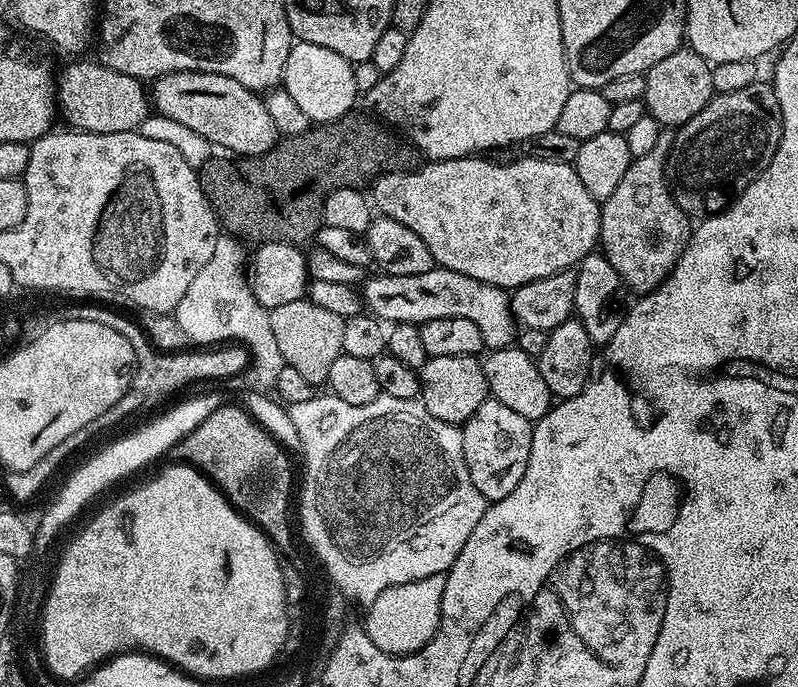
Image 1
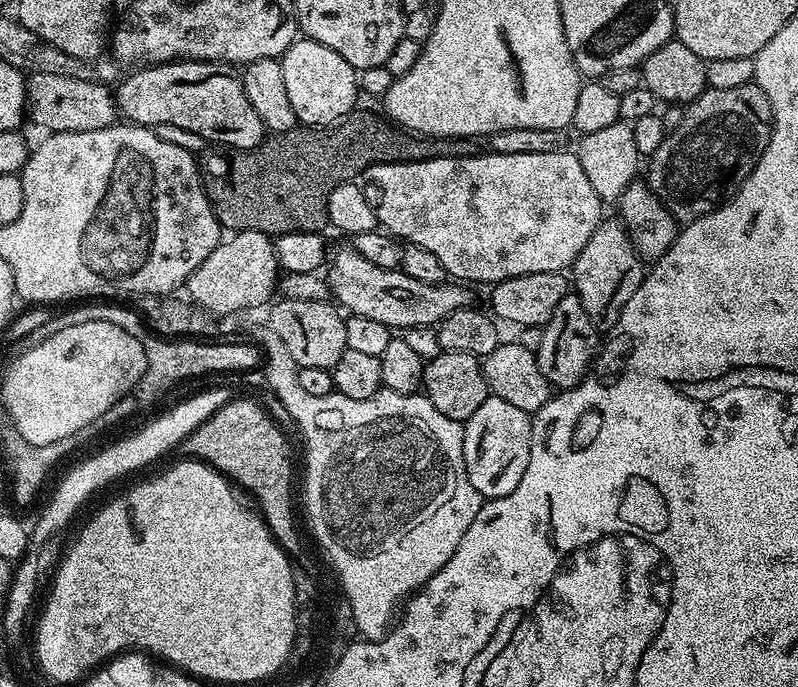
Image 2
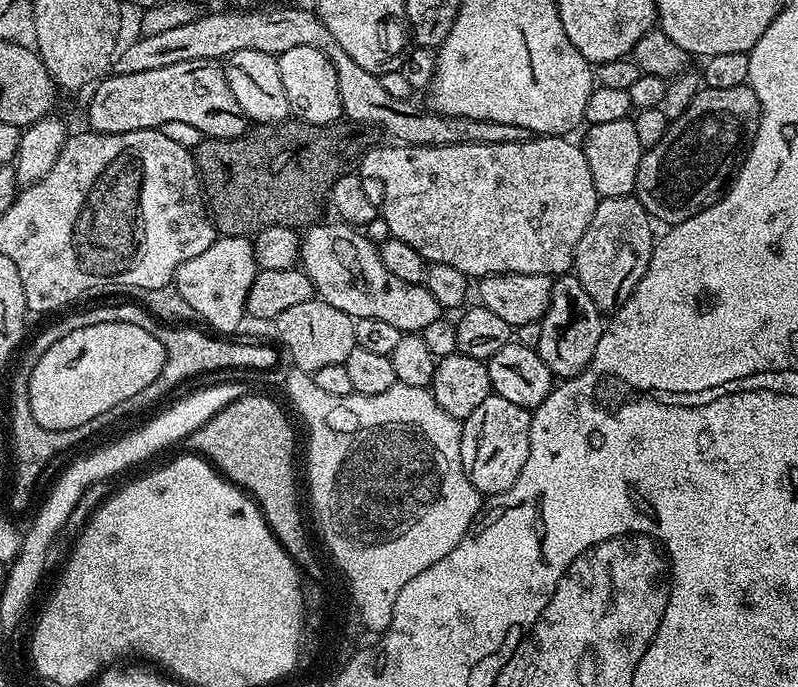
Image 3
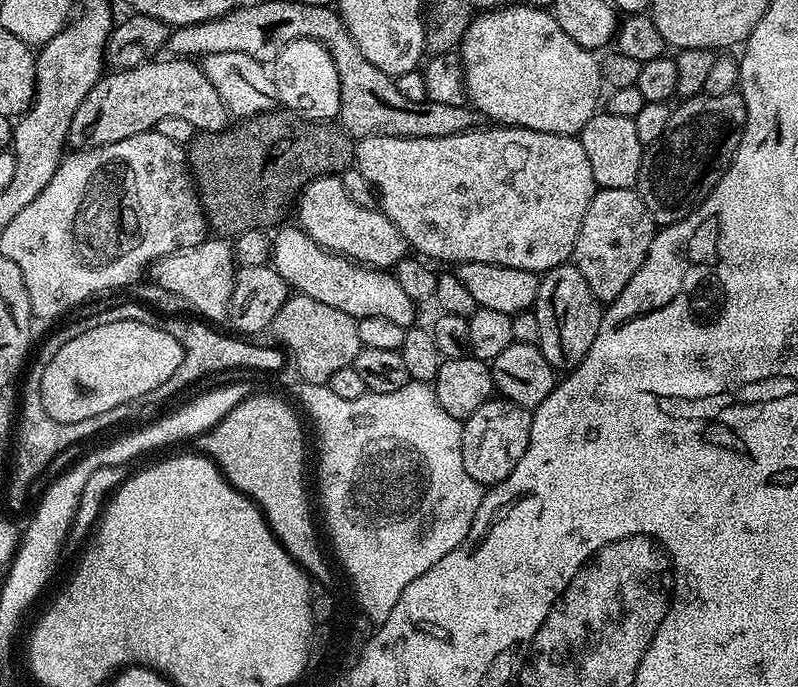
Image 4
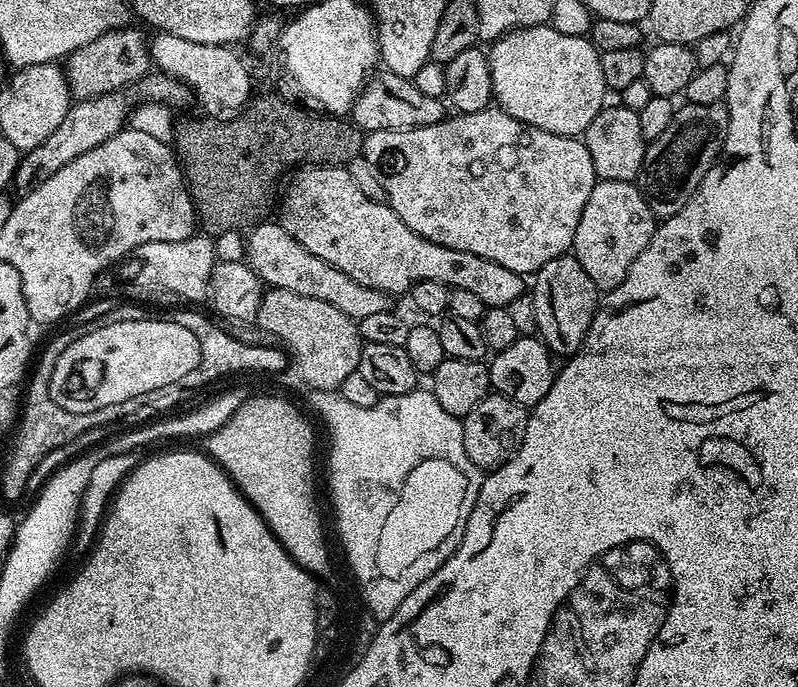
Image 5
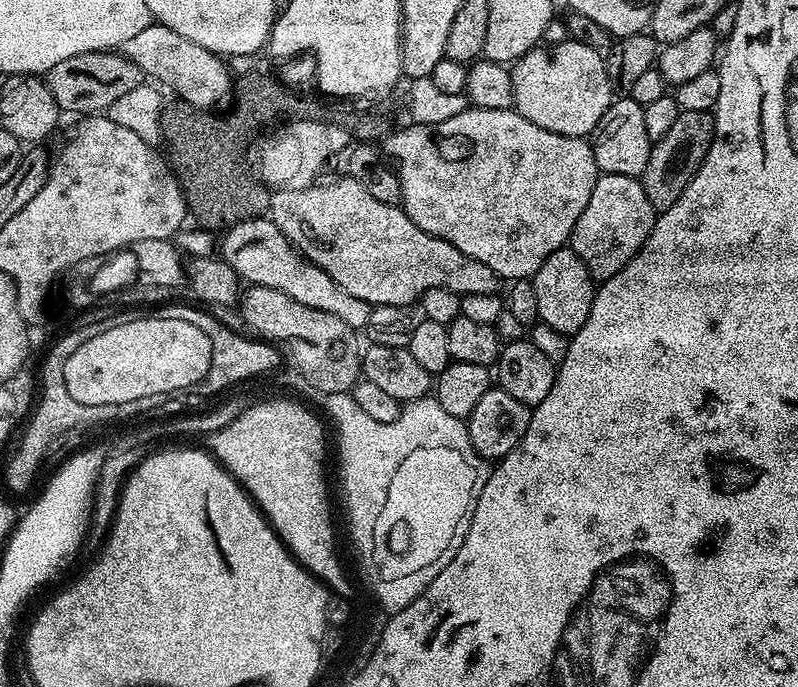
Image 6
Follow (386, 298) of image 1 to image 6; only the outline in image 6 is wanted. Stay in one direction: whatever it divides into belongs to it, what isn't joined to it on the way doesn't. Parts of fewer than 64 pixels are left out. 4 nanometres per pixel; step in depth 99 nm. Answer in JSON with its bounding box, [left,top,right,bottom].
[218,218,373,330]

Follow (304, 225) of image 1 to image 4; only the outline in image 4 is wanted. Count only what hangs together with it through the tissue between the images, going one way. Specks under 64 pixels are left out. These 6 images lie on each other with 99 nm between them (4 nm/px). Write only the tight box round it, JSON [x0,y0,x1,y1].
[186,112,350,238]

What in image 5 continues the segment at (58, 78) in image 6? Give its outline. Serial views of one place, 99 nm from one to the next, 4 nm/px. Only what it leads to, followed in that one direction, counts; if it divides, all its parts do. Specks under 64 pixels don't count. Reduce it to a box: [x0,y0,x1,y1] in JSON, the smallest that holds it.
[66,26,153,100]

